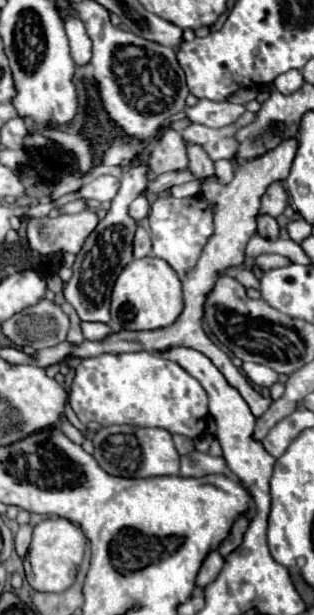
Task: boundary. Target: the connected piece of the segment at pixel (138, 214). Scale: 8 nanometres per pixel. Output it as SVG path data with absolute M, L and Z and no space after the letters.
M146 195L136 197L136 199L132 201L132 205L130 205L130 217L132 217L134 221L146 219L146 217L148 217L148 211L150 211L150 203L148 203Z

